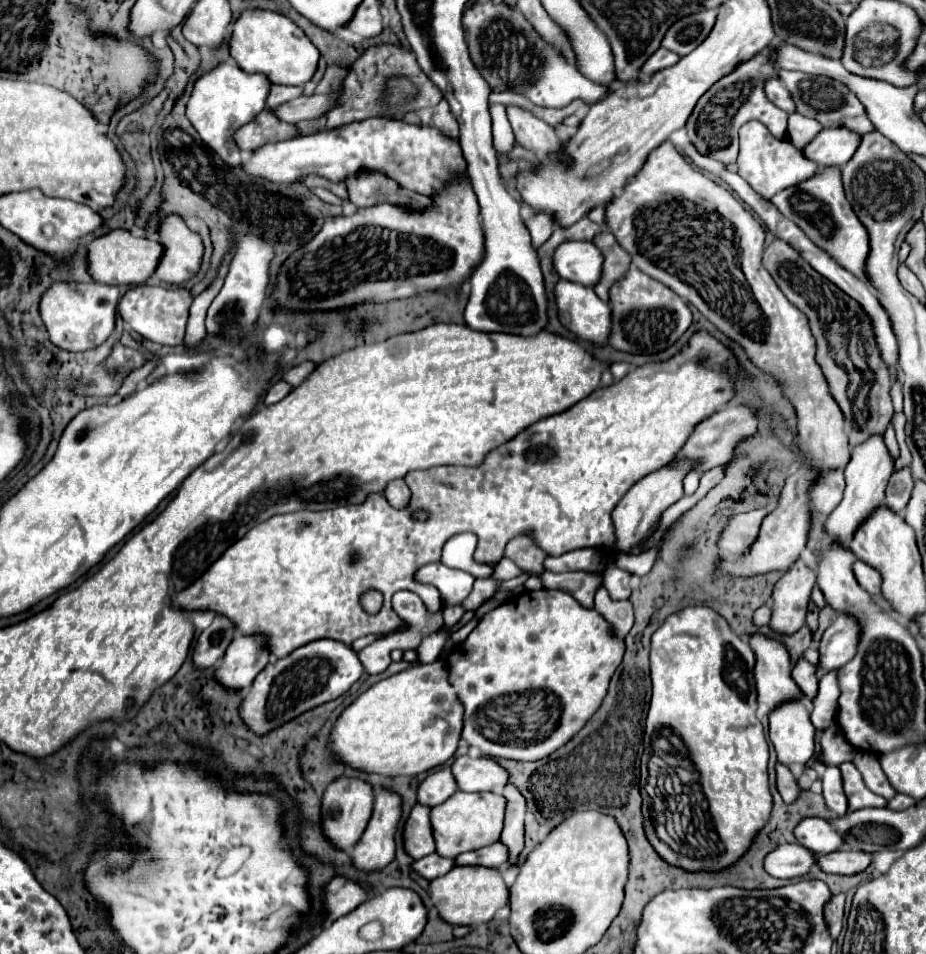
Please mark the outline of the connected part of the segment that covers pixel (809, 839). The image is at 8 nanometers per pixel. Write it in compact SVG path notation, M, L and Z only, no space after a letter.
M804 818L804 822L796 826L796 838L816 856L836 852L846 844L844 838L836 832L836 828L824 818Z

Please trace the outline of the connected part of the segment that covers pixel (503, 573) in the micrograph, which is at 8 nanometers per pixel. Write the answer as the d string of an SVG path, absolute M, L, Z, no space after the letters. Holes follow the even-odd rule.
M502 558L500 562L498 562L498 566L495 567L490 578L494 578L503 582L517 576L522 576L522 574L530 574L530 572L522 570L522 568L520 568L520 566L516 566L512 560L508 560L508 558ZM498 570L500 570L500 572L498 572Z

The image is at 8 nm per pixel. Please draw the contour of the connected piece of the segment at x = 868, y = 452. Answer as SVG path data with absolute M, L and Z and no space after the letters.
M868 438L868 442L852 450L852 458L848 466L844 468L844 476L846 476L844 500L824 522L824 532L828 534L832 542L846 546L850 538L856 534L856 530L860 528L860 524L880 508L880 504L884 502L884 490L886 490L888 478L892 476L892 470L894 470L894 460L890 458L886 450L884 438Z

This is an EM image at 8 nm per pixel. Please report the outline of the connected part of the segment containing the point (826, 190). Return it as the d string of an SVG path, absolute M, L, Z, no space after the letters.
M836 166L824 168L824 174L816 174L816 178L810 178L808 182L800 182L800 186L792 186L788 190L782 190L772 198L774 206L796 226L802 228L802 232L824 252L828 252L842 268L852 272L860 280L868 280L866 276L866 258L870 252L868 246L868 232L854 214L852 206L848 206L848 200L844 196L840 170Z

